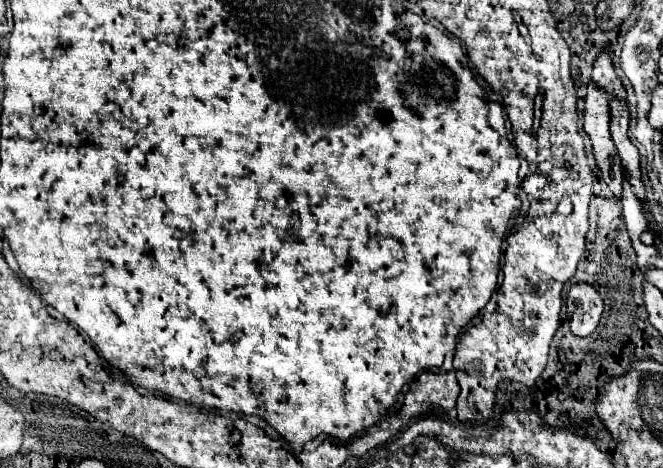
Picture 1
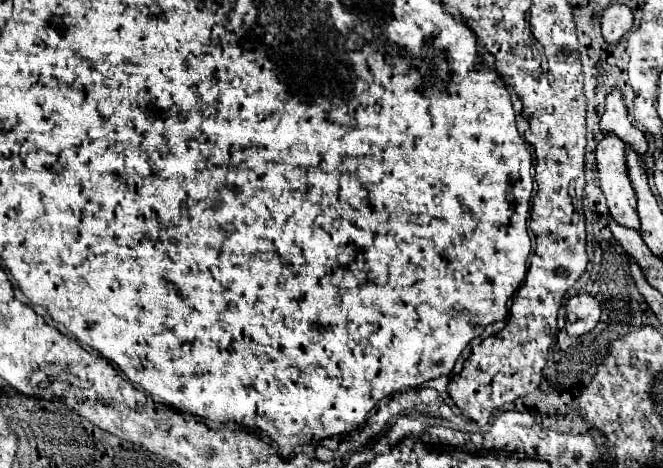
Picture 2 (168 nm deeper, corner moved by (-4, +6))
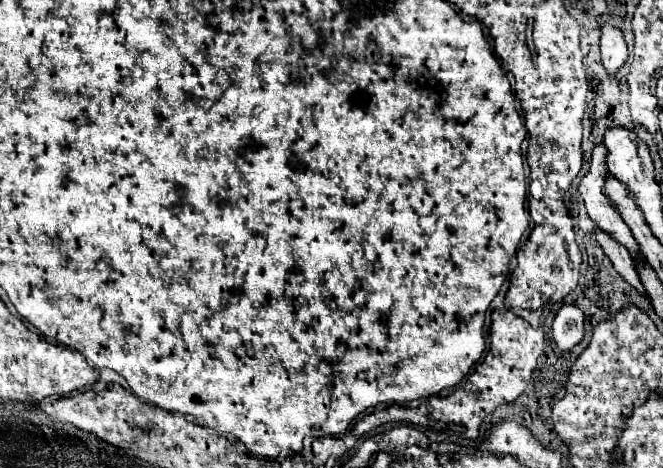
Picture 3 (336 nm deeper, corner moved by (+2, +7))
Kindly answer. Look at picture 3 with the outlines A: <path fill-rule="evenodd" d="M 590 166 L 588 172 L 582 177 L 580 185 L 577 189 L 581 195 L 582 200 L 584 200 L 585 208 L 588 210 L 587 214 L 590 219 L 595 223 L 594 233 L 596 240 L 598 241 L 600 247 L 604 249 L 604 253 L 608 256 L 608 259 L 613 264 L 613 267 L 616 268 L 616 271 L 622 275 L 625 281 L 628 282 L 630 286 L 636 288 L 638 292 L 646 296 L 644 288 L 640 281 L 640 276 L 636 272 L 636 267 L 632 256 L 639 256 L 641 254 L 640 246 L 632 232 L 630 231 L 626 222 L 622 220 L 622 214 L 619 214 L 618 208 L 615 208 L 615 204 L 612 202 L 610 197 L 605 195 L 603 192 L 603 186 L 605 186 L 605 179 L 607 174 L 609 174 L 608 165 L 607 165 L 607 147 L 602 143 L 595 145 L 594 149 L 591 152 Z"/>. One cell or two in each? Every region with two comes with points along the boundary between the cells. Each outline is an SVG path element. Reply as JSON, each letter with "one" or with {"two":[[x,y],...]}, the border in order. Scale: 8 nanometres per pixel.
{"A":{"two":[[595,225],[617,240],[632,255]]}}

